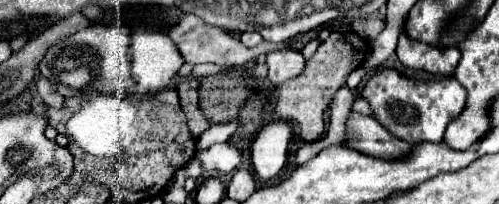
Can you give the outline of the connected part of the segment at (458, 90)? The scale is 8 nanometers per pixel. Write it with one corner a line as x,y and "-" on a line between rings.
382,68
372,74
360,88
360,96
370,104
372,116
396,138
416,144
416,142
442,142
448,124
460,116
466,104
466,94
456,78
442,78
432,82
422,82
408,78
404,72
394,68

